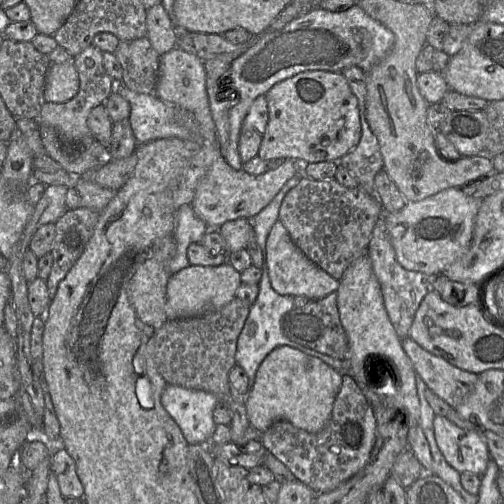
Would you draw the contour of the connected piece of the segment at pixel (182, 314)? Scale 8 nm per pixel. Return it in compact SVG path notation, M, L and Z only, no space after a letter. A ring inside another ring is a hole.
M228 261L219 266L189 265L171 275L166 287L167 319L198 317L222 308L236 297L237 289L242 283L240 275Z

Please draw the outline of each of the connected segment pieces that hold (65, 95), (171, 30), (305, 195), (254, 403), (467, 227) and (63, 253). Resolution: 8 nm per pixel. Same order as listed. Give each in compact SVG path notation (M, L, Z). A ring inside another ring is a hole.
M73 62L50 64L44 88L46 102L62 103L79 90L79 76Z
M162 3L146 10L147 37L162 56L177 46L178 29Z
M304 177L285 196L279 212L279 219L287 229L296 246L318 267L336 280L340 280L356 259L365 255L375 224L383 213L382 206L375 195L367 194L361 188L346 188L335 178L313 180Z
M279 346L260 364L253 386L245 397L250 425L263 434L277 420L286 420L299 429L317 433L330 420L342 379L342 372L319 358L290 346Z
M447 188L421 201L406 202L405 206L399 211L392 213L384 212L384 220L388 231L389 239L395 250L396 260L398 261L398 263L406 270L421 272L427 275L435 275L435 276L442 274L450 265L452 265L458 258L460 258L470 247L473 237L474 219L481 206L482 201L483 199L481 198L466 196L462 192L462 188Z
M85 207L68 209L55 223L51 250L53 263L46 280L50 301L55 297L59 283L82 255L93 235L100 212Z

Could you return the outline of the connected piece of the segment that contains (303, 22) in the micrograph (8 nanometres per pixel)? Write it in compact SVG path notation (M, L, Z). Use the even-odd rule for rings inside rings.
M358 4L341 12L316 7L280 30L267 30L253 37L251 46L231 62L229 74L224 76L224 83L240 96L239 102L229 111L229 143L224 158L235 170L242 169L244 164L238 148L240 130L256 97L266 94L276 83L304 71L342 73L357 66L367 73L389 54L395 42L393 32L369 16Z

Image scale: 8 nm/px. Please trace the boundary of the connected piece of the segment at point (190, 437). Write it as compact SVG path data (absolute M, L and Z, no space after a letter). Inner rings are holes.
M170 384L161 396L164 409L180 427L189 445L211 442L216 427L213 412L219 402L213 393Z

